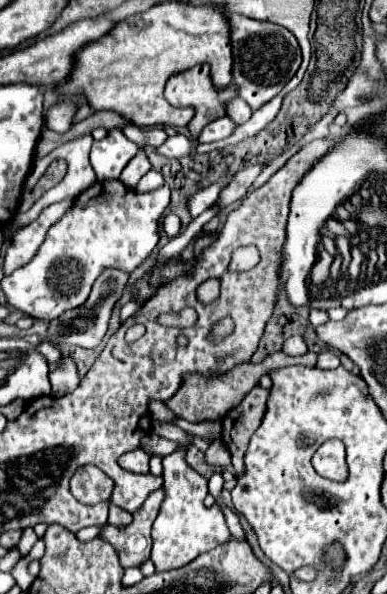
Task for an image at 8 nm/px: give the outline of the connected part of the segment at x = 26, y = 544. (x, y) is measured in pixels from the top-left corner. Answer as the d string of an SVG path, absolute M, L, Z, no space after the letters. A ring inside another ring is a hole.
M24 529L22 531L22 539L20 539L20 543L18 543L18 547L20 547L20 553L22 553L22 557L26 557L28 553L30 553L30 549L34 547L34 543L38 541L38 537L36 537L36 533L34 533L34 529Z

